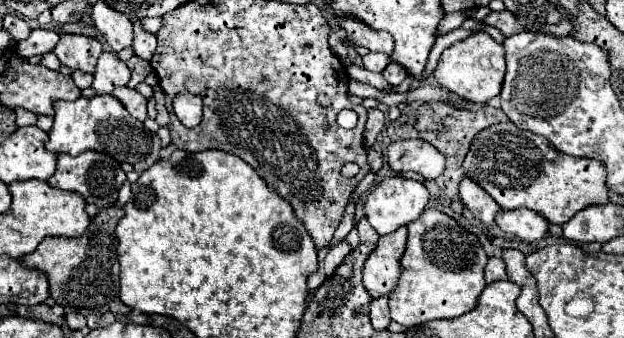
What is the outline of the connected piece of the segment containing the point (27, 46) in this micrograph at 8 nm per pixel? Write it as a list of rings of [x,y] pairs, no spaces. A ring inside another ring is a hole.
[[[34,29],[30,33],[28,39],[20,41],[16,45],[16,51],[18,55],[22,57],[32,57],[32,55],[44,55],[44,53],[50,53],[56,43],[58,43],[58,33],[56,31],[50,31],[50,29]]]

